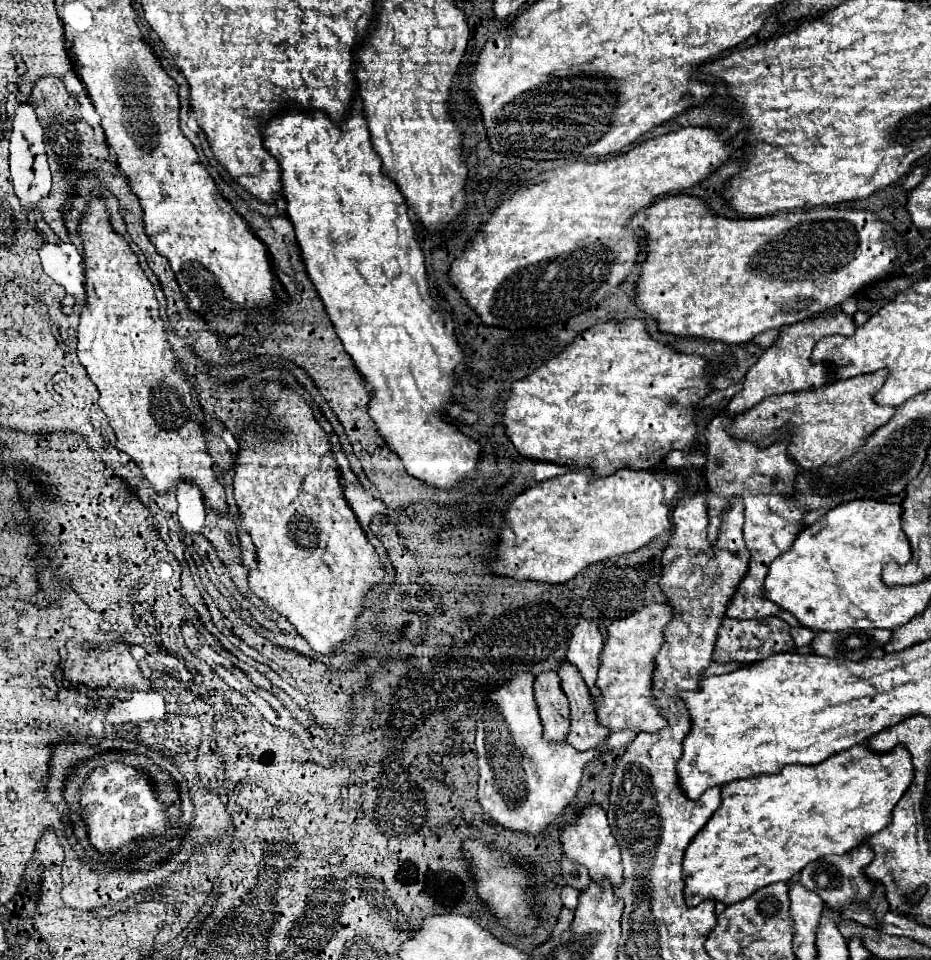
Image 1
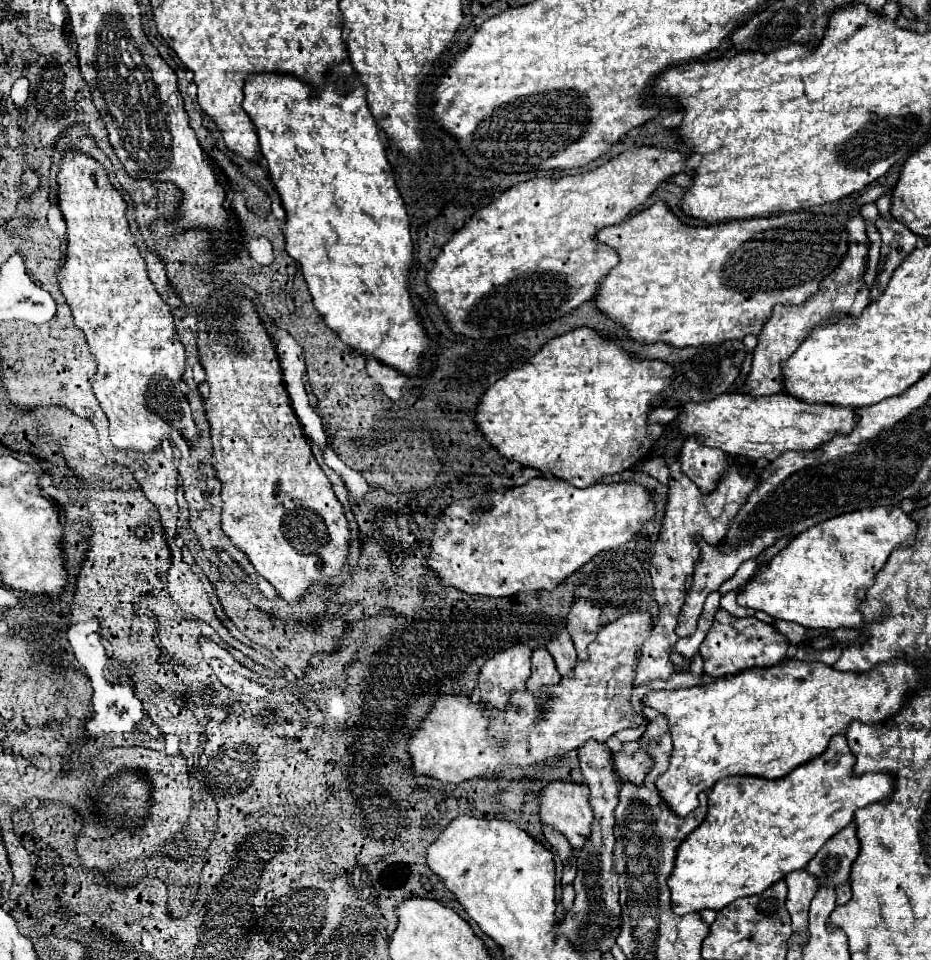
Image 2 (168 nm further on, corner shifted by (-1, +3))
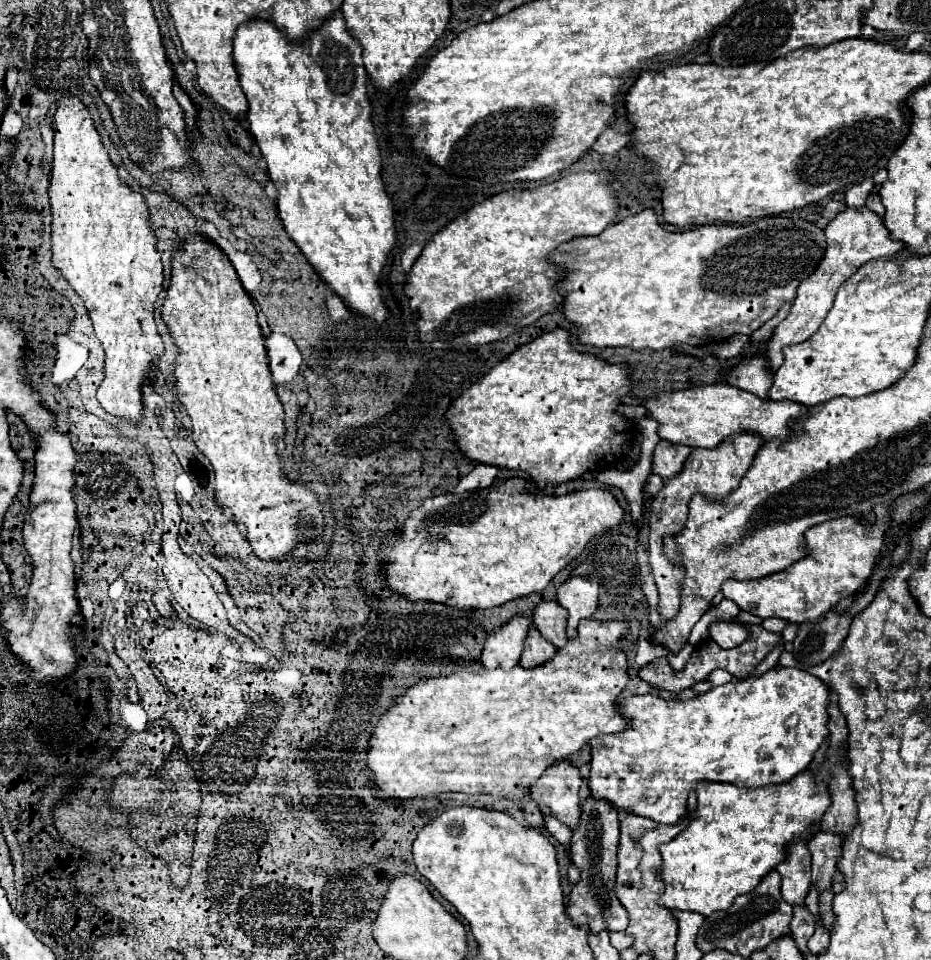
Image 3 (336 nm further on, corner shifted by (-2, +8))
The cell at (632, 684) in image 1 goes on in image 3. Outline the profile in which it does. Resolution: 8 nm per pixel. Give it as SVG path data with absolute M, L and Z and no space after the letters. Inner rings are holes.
M582 620L578 626L578 636L574 640L568 640L564 648L558 648L554 658L550 662L544 662L542 666L536 666L534 670L526 670L520 664L514 666L512 670L482 670L482 672L472 672L472 670L460 670L448 676L436 676L436 678L422 678L418 684L408 688L404 694L394 698L394 704L382 718L378 720L378 728L372 730L372 736L368 740L368 758L366 766L374 774L374 784L384 792L384 798L390 800L412 800L412 798L428 798L432 794L440 792L464 792L468 796L478 796L478 794L504 794L512 790L512 786L520 786L528 790L536 778L556 760L562 760L574 752L578 752L582 746L588 744L590 738L596 734L614 734L626 730L628 722L626 718L620 718L618 706L616 706L616 696L624 690L628 682L628 672L626 672L626 654L620 650L620 640L626 634L628 624L626 622L598 622L598 620Z

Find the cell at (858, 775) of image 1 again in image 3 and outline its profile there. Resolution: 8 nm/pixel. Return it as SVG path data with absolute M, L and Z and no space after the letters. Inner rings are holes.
M830 690L828 698L828 730L830 730L830 750L826 754L826 762L820 768L818 776L812 776L810 770L798 774L794 782L788 784L772 784L766 788L738 788L722 782L704 782L696 788L698 806L688 822L688 826L670 842L658 846L662 854L662 866L658 874L664 882L664 894L658 898L658 904L668 910L690 910L702 916L710 916L716 910L726 910L732 906L734 898L740 894L748 894L758 886L758 882L774 870L786 858L786 846L792 838L808 838L808 834L816 834L820 830L820 820L824 810L830 806L826 778L830 776L830 764L838 760L840 744L846 742L848 728L844 714L838 708L838 694Z

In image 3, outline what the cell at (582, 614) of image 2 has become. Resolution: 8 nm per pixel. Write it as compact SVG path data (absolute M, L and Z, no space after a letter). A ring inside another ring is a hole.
M570 576L556 592L558 602L568 610L566 632L568 638L576 638L576 626L582 618L590 618L598 606L598 582Z

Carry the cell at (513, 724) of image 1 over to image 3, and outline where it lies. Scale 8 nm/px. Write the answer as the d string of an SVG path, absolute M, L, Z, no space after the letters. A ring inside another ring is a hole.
M518 614L518 618L512 618L510 622L506 622L506 626L492 632L486 638L486 646L482 650L482 666L486 670L516 666L530 624L532 622L530 618L526 618L526 614Z

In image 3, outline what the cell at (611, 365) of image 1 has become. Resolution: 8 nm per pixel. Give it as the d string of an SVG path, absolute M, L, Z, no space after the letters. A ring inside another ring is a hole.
M554 330L520 346L500 364L496 364L480 382L464 390L448 408L452 442L468 460L530 474L538 488L564 484L580 478L584 472L602 470L602 460L622 454L622 446L634 438L632 424L616 412L620 396L630 390L628 370L622 364L606 364L594 354L582 354L570 348L570 334Z

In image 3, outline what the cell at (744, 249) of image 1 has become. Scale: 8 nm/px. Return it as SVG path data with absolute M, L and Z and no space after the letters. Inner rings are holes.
M642 210L636 216L628 216L622 222L610 224L606 226L606 230L598 236L584 236L584 238L574 238L562 246L558 246L558 250L554 250L554 254L550 256L550 262L554 262L556 266L564 268L566 276L558 280L556 290L560 290L560 294L564 296L562 302L562 312L566 316L568 322L572 322L578 328L578 342L584 346L594 346L594 348L604 348L604 346L624 346L624 348L632 348L632 350L642 350L642 348L650 348L650 350L664 350L668 346L674 344L692 344L692 346L700 346L706 342L716 342L716 340L724 340L730 338L734 334L746 334L750 336L754 330L758 330L766 320L770 320L784 302L792 302L796 298L796 288L798 284L808 278L818 260L822 258L826 250L826 240L824 240L824 230L820 226L816 226L814 222L808 220L800 220L800 218L784 218L784 216L770 216L770 218L762 218L758 222L752 224L744 224L744 226L716 226L716 224L704 224L698 226L694 230L686 230L686 232L668 232L658 224L656 212L654 210Z

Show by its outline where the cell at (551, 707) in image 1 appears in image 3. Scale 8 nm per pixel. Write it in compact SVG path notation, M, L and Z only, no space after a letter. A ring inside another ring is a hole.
M534 626L530 628L530 634L526 636L524 642L524 650L520 656L520 666L524 668L534 668L544 664L546 660L550 660L556 654L556 646L552 642L548 642Z

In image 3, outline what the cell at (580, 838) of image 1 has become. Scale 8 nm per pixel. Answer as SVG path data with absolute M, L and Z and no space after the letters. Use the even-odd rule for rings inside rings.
M562 760L544 770L544 774L530 786L530 796L536 800L542 814L556 816L574 830L580 822L580 786L582 778L578 768L568 760Z

